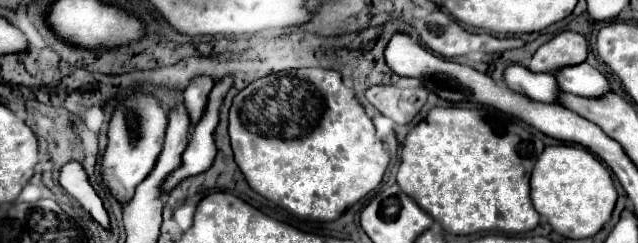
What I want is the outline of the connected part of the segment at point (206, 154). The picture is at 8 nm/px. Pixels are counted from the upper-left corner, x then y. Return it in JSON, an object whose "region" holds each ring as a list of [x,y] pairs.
{"region":[[[225,78],[209,94],[209,106],[207,106],[201,122],[193,128],[193,132],[189,136],[189,146],[183,152],[183,164],[169,176],[169,180],[165,180],[167,194],[183,178],[201,174],[213,164],[213,158],[217,152],[215,142],[213,142],[213,132],[215,132],[215,124],[217,124],[217,116],[219,116],[219,104],[221,104],[225,92],[229,90],[229,86],[231,86],[231,78]]]}

